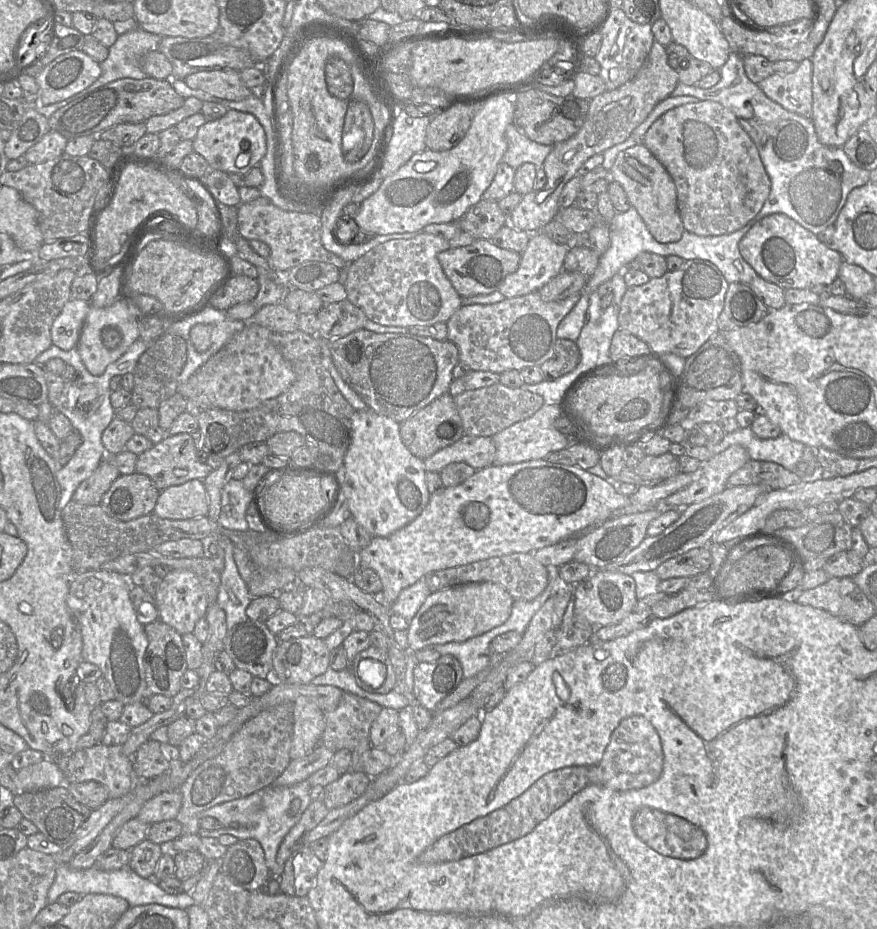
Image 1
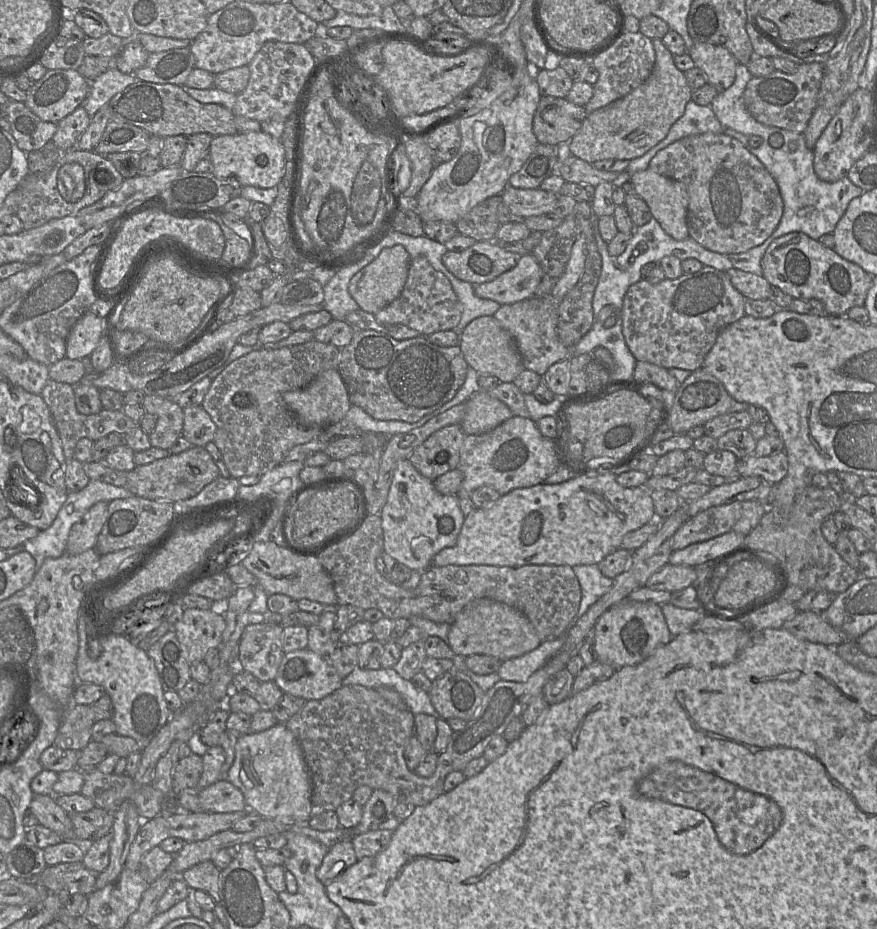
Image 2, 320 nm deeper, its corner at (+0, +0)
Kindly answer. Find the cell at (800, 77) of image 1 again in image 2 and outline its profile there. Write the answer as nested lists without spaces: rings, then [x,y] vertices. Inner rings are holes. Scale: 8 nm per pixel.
[[[813,62],[797,65],[791,74],[775,70],[764,77],[752,77],[743,93],[745,107],[764,125],[803,133],[815,110],[823,75],[824,65]]]

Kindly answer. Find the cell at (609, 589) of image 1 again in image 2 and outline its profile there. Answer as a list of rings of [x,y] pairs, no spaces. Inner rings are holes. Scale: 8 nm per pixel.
[[[623,599],[603,612],[593,627],[597,659],[615,670],[640,664],[672,638],[661,605],[651,602]]]

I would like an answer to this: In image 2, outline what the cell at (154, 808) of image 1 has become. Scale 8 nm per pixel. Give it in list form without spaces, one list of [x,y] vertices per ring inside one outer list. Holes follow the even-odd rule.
[[[219,779],[197,794],[203,812],[229,813],[247,809],[242,792],[227,779]]]

